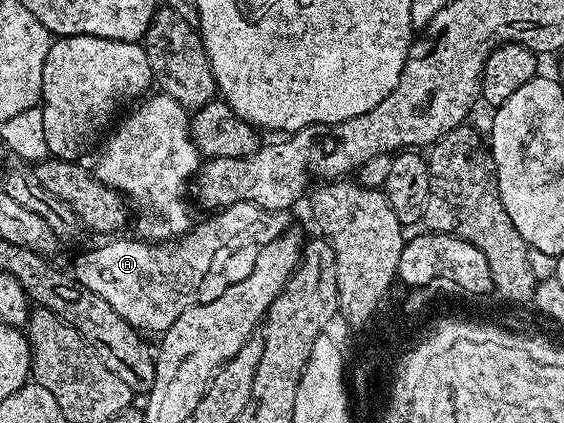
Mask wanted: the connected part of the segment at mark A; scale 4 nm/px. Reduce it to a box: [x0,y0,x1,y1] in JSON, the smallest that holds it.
[70,202,286,334]

